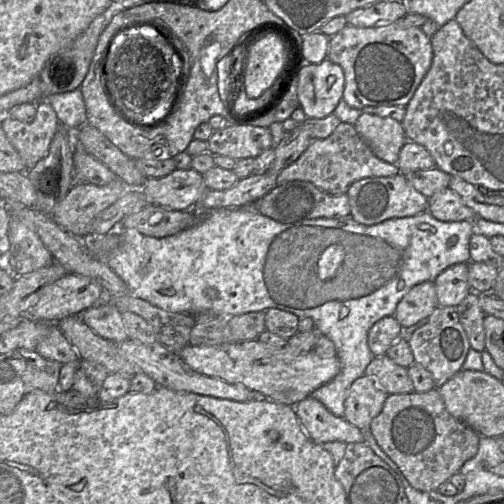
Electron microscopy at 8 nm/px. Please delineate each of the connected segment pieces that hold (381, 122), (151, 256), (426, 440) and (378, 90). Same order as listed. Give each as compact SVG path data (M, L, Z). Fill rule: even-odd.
M364 113L354 126L378 158L397 165L400 149L407 140L401 122Z
M246 204L236 208L215 208L203 210L202 219L175 235L156 238L140 233L133 228L120 226L120 245L106 259L106 264L126 283L129 295L148 301L154 306L169 312L186 312L192 314L216 314L217 316L236 316L248 312L258 312L269 308L276 308L295 314L298 319L310 318L314 322L314 330L319 335L329 338L335 347L335 356L339 361L338 374L328 383L313 391L309 396L322 403L328 411L337 417L344 416L344 401L351 384L364 375L365 369L374 358L371 353L367 335L374 323L383 317L393 316L400 300L412 287L425 281L434 281L436 277L448 267L458 263L470 261L469 242L475 232L474 221L444 222L433 217L428 210L415 216L395 217L384 220L378 224L365 225L356 222L351 216L341 218L316 218L294 224L283 224L262 215L254 204ZM451 237L457 238L457 243L448 248L447 242Z
M438 388L423 393L388 395L381 412L372 419L368 430L383 452L398 465L412 487L423 492L437 490L459 472L479 448L480 435L447 411Z
M397 21L373 27L348 24L330 37L327 57L343 69L342 99L351 107L406 107L431 67L433 48L431 37L419 27L402 26Z

